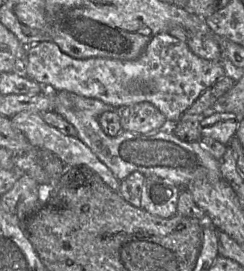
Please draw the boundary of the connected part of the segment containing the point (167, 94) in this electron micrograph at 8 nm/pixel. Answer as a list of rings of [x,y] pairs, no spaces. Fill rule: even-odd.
[[[166,32],[154,36],[135,60],[77,59],[64,53],[54,42],[39,42],[27,47],[19,70],[47,90],[98,99],[115,109],[148,102],[164,114],[169,126],[174,126],[208,88],[225,76],[225,61],[200,58],[184,41]]]

